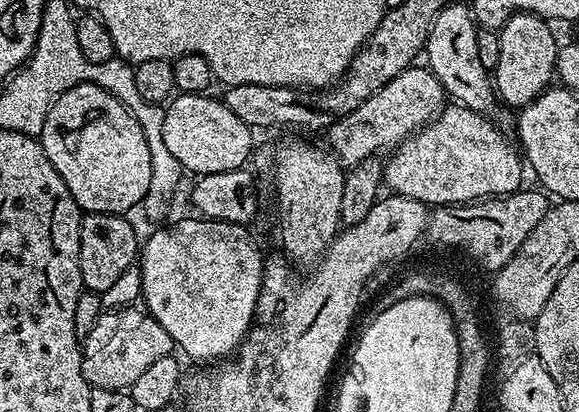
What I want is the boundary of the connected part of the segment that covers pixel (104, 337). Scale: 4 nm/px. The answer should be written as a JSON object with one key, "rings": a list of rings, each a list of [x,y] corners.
{"rings":[[[139,305],[122,306],[119,310],[104,310],[100,315],[98,324],[90,328],[90,332],[82,340],[80,359],[82,360],[82,376],[86,384],[93,390],[123,390],[131,391],[134,380],[154,364],[154,360],[162,360],[173,353],[174,343],[170,332],[154,320],[154,316],[149,310],[141,308]]]}

